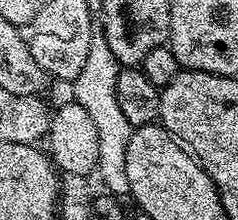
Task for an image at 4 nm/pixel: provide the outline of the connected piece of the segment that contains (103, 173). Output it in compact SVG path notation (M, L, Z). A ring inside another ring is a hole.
M95 29L92 33L89 53L79 75L71 83L73 88L72 100L87 110L90 118L94 120L98 132L99 159L97 163L97 175L100 175L103 186L113 196L126 196L130 189L127 181L127 144L130 143L134 126L127 122L119 108L118 99L115 96L116 80L121 66L111 49L107 46L104 32Z

